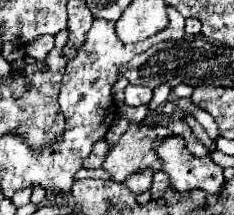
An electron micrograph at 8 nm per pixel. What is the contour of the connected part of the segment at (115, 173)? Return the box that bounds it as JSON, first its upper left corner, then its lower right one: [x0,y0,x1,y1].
[103,124,173,182]

